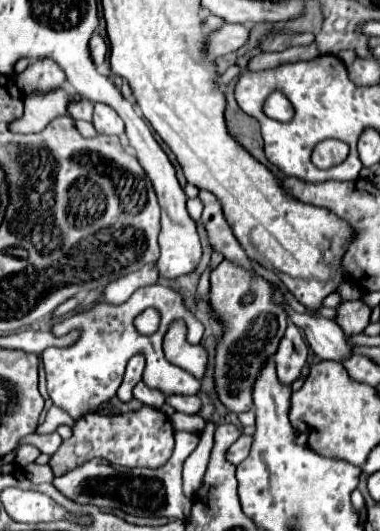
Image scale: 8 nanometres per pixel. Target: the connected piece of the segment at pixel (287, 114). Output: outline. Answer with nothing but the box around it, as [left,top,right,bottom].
[265,93,293,121]

